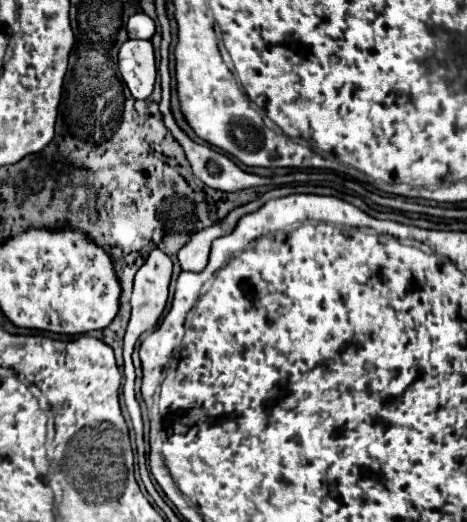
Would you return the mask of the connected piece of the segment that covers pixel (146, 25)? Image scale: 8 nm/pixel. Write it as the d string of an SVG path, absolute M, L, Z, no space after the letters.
M138 12L130 16L128 20L128 38L144 38L150 40L156 32L156 24L152 18L148 18L144 12Z

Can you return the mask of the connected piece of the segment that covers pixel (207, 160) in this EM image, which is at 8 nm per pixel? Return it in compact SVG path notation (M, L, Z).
M170 112L162 114L162 120L164 120L164 126L170 130L170 134L178 140L178 144L184 148L186 152L186 158L192 166L192 172L196 178L200 178L206 186L214 188L214 190L222 190L222 192L236 192L236 190L244 190L244 188L256 188L263 185L282 186L286 184L294 184L294 182L310 182L312 180L312 174L310 172L290 172L290 174L284 174L284 176L272 176L261 177L257 174L248 174L248 172L242 172L228 156L220 154L220 152L214 152L208 144L196 144L194 140L190 140L174 122L174 118L170 116Z

